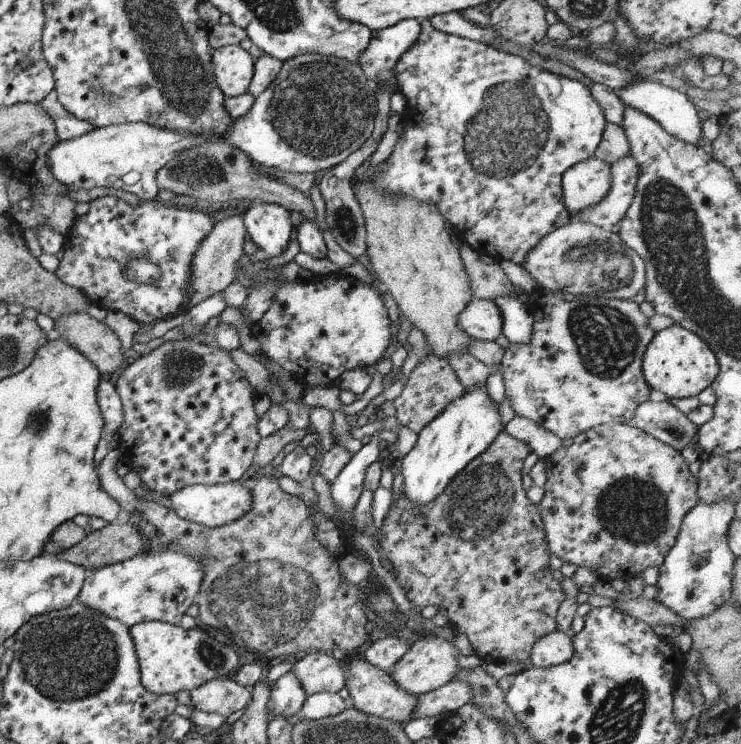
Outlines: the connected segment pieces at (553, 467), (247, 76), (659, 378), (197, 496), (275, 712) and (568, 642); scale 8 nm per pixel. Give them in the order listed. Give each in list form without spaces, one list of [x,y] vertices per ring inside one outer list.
[[[630,424],[600,425],[584,431],[573,439],[561,441],[558,450],[555,450],[550,458],[546,458],[547,481],[543,485],[544,496],[538,504],[546,535],[545,541],[548,543],[549,550],[563,562],[571,562],[576,566],[590,568],[604,584],[615,578],[629,581],[632,577],[642,574],[650,566],[662,566],[668,551],[677,541],[683,518],[699,503],[697,478],[690,473],[688,466],[689,463],[685,461],[681,451],[674,450],[671,446],[655,439],[651,434]]]
[[[224,45],[213,52],[216,82],[226,97],[248,93],[254,76],[254,63],[250,54],[241,46]]]
[[[678,323],[655,333],[644,353],[642,368],[648,386],[666,394],[668,400],[697,397],[711,386],[720,370],[718,359],[706,342]]]
[[[240,480],[215,485],[185,486],[182,490],[168,497],[171,502],[168,508],[174,510],[186,520],[211,529],[229,525],[243,517],[253,504],[253,493],[248,487],[244,486],[243,482],[243,480]]]
[[[287,672],[271,688],[269,696],[270,706],[272,706],[269,711],[271,718],[287,719],[298,714],[306,697],[305,690],[294,673]]]
[[[556,630],[534,643],[529,664],[548,669],[568,662],[572,655],[573,640],[564,631]]]

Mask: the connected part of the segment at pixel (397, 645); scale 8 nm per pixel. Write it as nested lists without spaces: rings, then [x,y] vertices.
[[[389,635],[378,639],[375,642],[369,642],[365,654],[362,656],[370,664],[389,672],[389,670],[400,660],[410,648],[407,641],[398,639]]]

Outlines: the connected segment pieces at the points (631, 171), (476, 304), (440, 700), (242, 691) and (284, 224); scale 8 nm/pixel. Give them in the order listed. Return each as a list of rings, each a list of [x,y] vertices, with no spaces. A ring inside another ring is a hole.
[[[628,153],[623,159],[612,163],[611,167],[613,181],[611,191],[607,197],[597,205],[579,211],[577,215],[571,217],[572,220],[587,222],[608,229],[612,228],[619,220],[622,220],[634,200],[640,165]]]
[[[473,297],[458,315],[457,323],[470,338],[495,341],[503,333],[500,309],[494,301]]]
[[[452,679],[444,686],[421,694],[412,713],[412,719],[438,717],[458,710],[471,700],[471,688],[465,681]]]
[[[230,676],[213,678],[191,690],[193,708],[229,719],[244,711],[252,697],[251,688],[243,687]]]
[[[254,202],[250,205],[243,206],[242,210],[245,229],[249,238],[257,244],[259,254],[265,258],[278,257],[283,253],[290,242],[292,228],[296,225],[292,222],[292,212],[286,207],[277,204],[268,204],[263,202]]]

